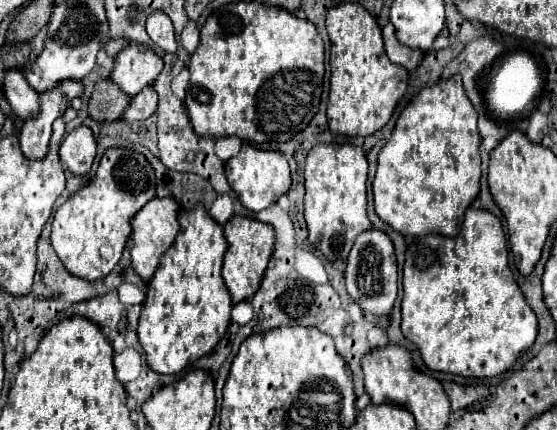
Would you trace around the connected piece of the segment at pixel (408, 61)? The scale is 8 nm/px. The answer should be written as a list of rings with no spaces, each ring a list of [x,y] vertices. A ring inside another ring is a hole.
[[[388,22],[384,28],[382,28],[382,38],[384,38],[384,50],[386,50],[386,56],[390,62],[394,64],[400,64],[404,66],[406,70],[414,70],[420,62],[420,58],[424,56],[420,50],[412,50],[408,46],[402,46],[398,40],[396,40],[396,34],[394,34],[394,26]]]

